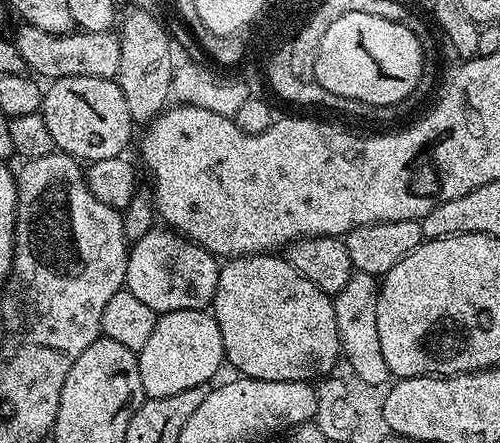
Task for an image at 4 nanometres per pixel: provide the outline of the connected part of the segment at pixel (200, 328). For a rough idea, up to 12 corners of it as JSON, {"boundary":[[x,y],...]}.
{"boundary":[[207,310],[160,314],[137,357],[147,398],[207,386],[225,366]]}

